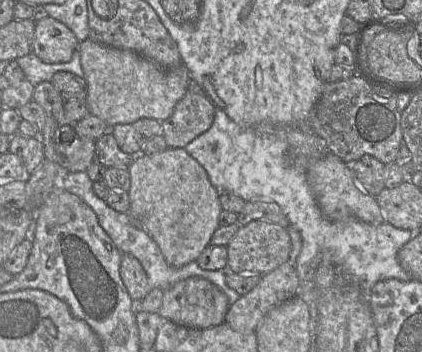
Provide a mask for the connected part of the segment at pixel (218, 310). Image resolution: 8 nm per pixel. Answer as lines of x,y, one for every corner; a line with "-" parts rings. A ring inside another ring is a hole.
189,277
164,290
158,314
180,326
206,329
223,324
229,307
228,297
216,285
201,277

